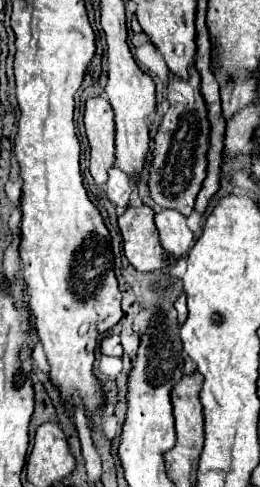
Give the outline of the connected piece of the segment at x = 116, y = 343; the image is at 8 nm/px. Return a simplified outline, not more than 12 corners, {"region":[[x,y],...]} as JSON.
{"region":[[106,336],[102,340],[102,354],[122,356],[120,336]]}

